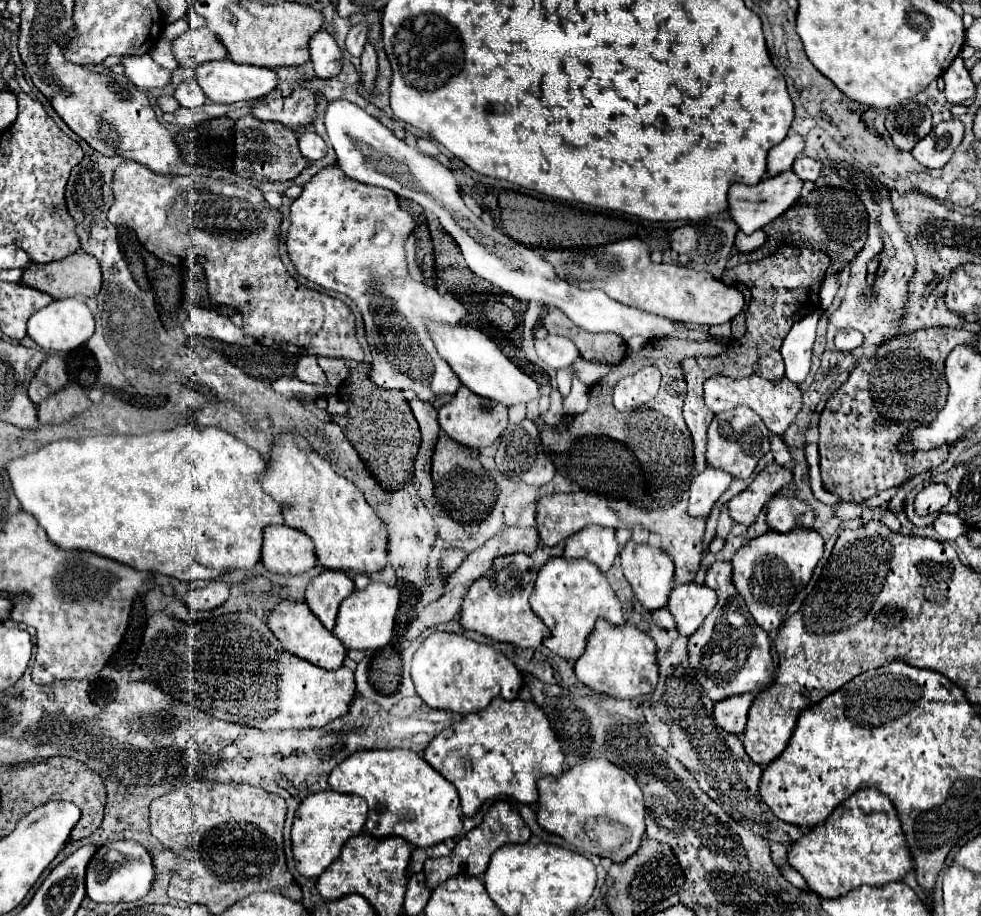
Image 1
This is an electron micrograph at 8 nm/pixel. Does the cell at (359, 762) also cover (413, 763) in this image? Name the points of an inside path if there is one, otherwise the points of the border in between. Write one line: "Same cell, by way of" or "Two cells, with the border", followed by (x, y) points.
Same cell, by way of (382, 756)

